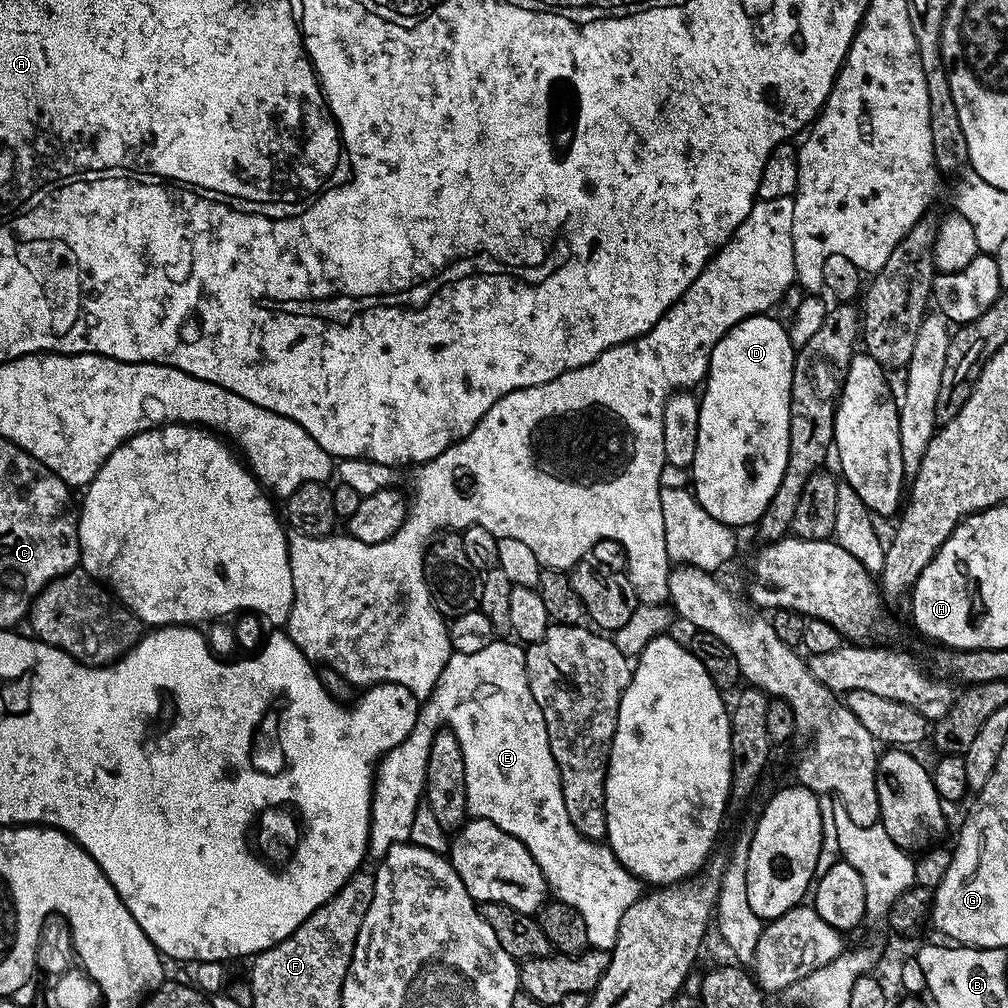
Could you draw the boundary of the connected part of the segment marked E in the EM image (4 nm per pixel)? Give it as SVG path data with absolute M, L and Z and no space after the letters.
M496 638L484 650L475 651L474 654L453 651L452 656L446 662L446 666L438 678L436 689L434 689L432 695L427 700L423 701L420 715L424 718L424 724L440 724L447 731L453 732L462 746L464 777L466 778L466 790L468 791L468 812L473 817L494 822L494 826L506 830L506 834L510 834L522 841L530 850L532 857L536 859L537 869L541 873L546 872L546 880L555 894L553 897L559 903L564 903L569 908L575 909L580 917L582 917L584 925L587 927L589 945L597 951L610 952L616 944L618 926L621 925L622 914L626 912L635 900L639 900L643 895L643 883L622 867L611 847L607 844L600 845L597 841L588 840L582 834L578 834L578 830L574 830L574 822L570 822L570 814L566 814L566 802L562 802L560 771L554 762L554 754L550 754L550 738L546 734L546 718L542 718L542 706L538 706L538 702L534 702L534 694L530 694L530 682L528 681L528 671L526 670L526 658L524 657L525 649L511 639L508 639L509 641L504 639L508 638Z

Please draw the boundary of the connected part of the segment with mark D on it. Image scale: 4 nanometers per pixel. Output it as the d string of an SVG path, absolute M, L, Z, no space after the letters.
M761 314L751 316L738 322L714 346L712 357L708 363L708 374L703 381L704 396L699 397L700 413L698 414L698 440L694 460L690 467L690 484L694 489L696 501L719 524L736 526L735 524L755 525L760 515L770 506L770 498L774 498L774 490L778 490L778 482L782 482L782 474L788 465L788 447L790 446L790 382L792 381L792 364L796 361L796 352L787 327L784 328L775 320L775 315Z

